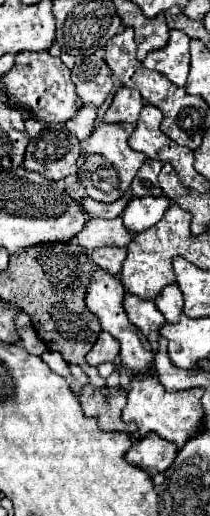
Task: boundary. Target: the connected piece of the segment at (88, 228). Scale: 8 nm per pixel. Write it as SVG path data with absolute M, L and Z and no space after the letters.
M89 218L89 222L75 236L75 240L91 252L99 246L121 246L123 248L133 240L133 234L125 230L121 218L113 218L113 220Z

